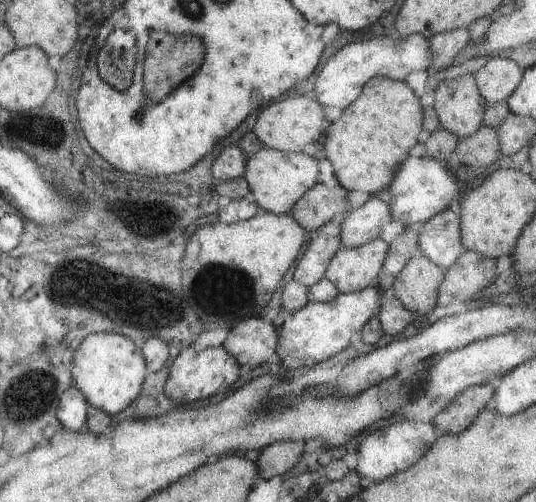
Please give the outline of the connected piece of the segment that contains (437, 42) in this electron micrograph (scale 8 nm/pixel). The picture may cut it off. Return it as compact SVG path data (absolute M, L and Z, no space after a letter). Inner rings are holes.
M457 27L445 33L437 33L429 38L429 69L428 71L441 71L455 61L457 53L463 49L468 41L469 33L466 27Z

